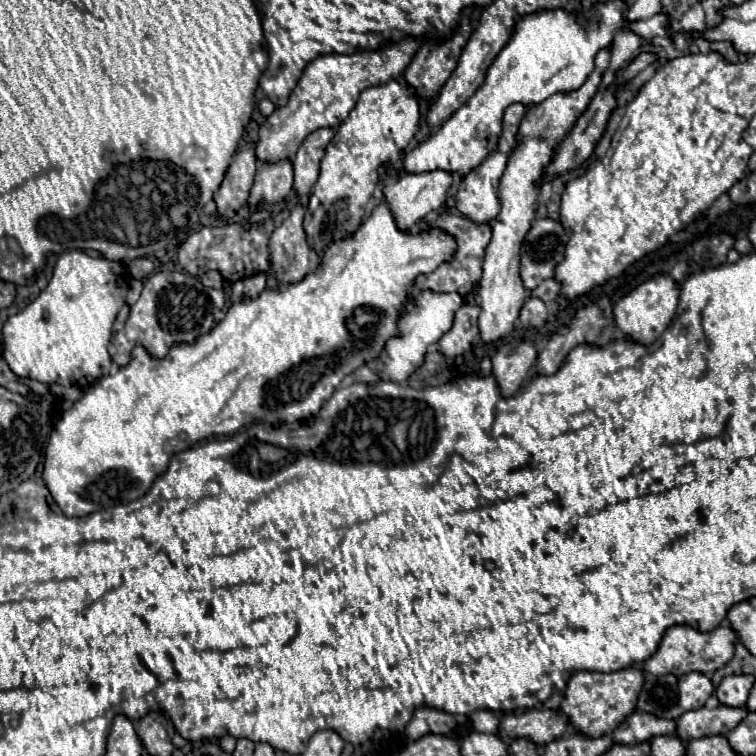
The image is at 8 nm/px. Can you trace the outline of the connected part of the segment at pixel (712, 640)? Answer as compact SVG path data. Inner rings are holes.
M673 625L665 631L659 649L641 665L641 669L653 675L667 675L667 673L685 675L691 671L711 673L721 669L733 657L735 651L733 641L735 641L735 631L729 625L721 625L709 633L701 633L689 625Z

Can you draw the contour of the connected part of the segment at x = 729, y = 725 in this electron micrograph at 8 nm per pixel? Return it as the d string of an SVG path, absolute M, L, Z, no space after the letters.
M719 705L715 709L695 709L687 711L677 719L677 737L687 743L699 737L711 735L727 735L733 731L743 719L747 711L743 707L725 707Z

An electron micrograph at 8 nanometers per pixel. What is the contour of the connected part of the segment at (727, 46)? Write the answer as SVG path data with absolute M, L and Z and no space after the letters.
M713 41L711 49L717 51L717 53L721 53L729 63L739 63L741 61L741 55L735 51L735 47L731 45L731 41Z

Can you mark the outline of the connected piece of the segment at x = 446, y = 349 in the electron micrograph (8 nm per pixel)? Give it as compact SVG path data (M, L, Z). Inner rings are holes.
M461 305L461 309L455 315L453 327L441 337L439 347L445 357L457 357L471 349L475 337L479 335L477 329L477 317L479 317L479 305Z

